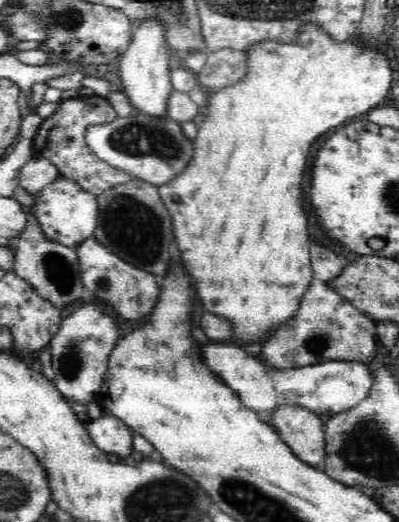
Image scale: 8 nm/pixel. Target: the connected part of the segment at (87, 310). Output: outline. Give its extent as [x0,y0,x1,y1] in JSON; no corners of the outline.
[47,303,120,404]

